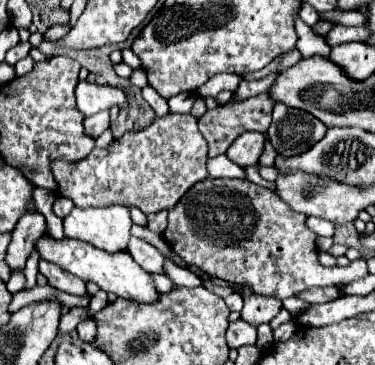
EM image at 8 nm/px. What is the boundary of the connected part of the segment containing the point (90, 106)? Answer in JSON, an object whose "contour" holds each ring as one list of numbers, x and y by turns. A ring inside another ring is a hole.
{"contour":[[79,81,75,95,77,95,77,109,83,115,109,111,111,107,117,107,117,109,129,107,125,91,121,91,119,87,111,87,111,85,97,85,97,83]]}

